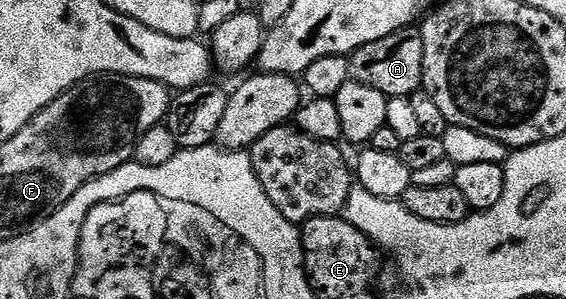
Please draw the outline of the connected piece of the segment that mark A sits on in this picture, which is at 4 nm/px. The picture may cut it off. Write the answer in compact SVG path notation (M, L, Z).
M415 25L390 32L390 36L382 36L382 40L370 40L370 44L362 44L362 48L353 50L347 59L351 81L366 84L366 88L378 88L378 92L389 99L410 98L420 92L424 85L422 32Z

